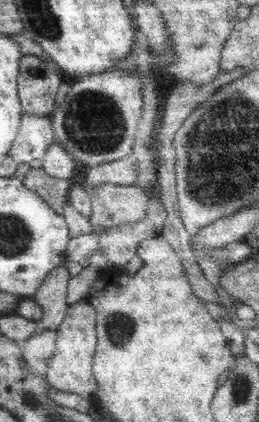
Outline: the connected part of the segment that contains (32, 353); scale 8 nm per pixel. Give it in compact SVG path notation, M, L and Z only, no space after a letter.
M38 330L32 337L19 342L22 355L31 372L46 376L50 356L56 348L57 333L55 330Z

